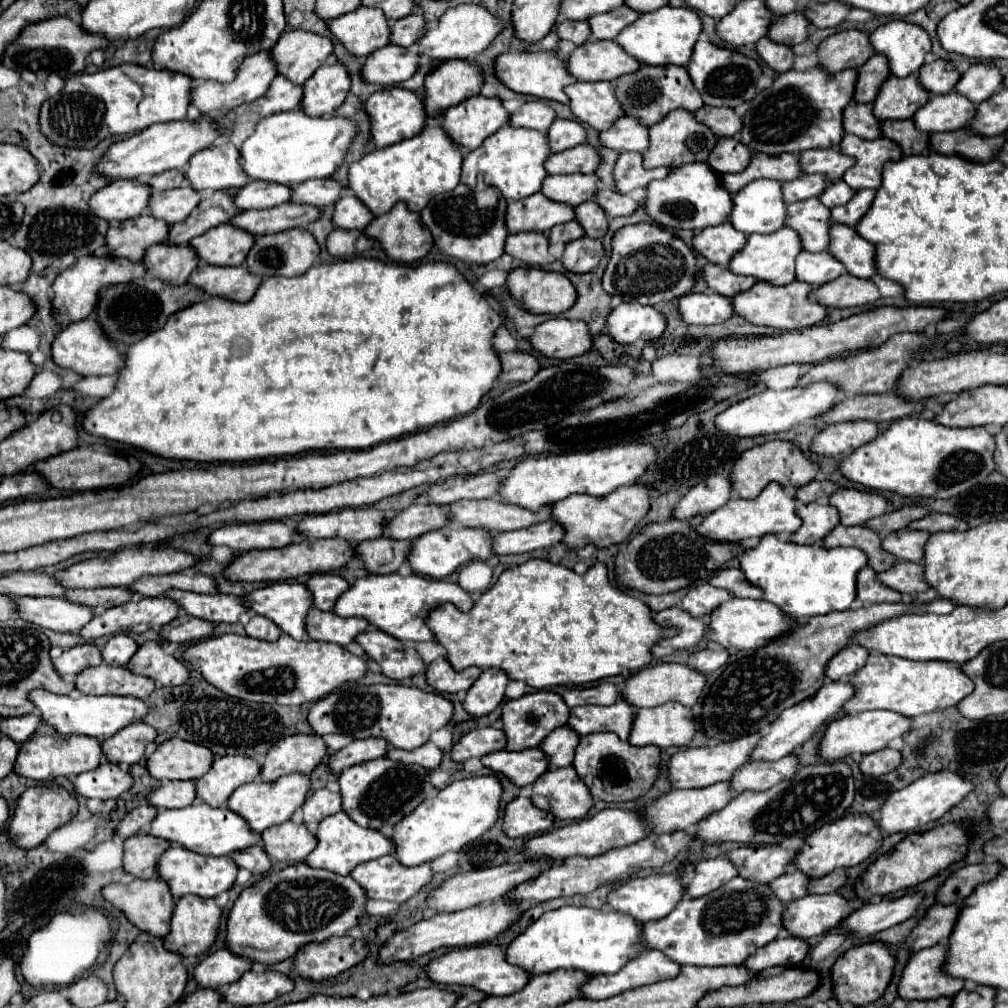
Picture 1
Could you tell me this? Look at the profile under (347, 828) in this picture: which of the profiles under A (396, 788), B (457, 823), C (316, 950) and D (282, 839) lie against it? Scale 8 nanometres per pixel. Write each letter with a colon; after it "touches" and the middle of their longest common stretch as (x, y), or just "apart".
A: touches (357, 822)
B: touches (394, 844)
C: apart
D: touches (315, 845)

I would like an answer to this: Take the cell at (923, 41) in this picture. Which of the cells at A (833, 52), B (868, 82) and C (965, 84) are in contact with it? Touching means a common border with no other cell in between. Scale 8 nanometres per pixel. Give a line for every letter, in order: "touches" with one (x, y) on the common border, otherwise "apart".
A: touches (870, 44)
B: touches (886, 61)
C: apart

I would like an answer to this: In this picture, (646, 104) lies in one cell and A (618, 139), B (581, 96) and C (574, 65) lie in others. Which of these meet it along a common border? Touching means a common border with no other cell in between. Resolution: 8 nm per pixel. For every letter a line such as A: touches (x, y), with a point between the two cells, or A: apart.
A: touches (637, 120)
B: touches (617, 99)
C: touches (627, 73)

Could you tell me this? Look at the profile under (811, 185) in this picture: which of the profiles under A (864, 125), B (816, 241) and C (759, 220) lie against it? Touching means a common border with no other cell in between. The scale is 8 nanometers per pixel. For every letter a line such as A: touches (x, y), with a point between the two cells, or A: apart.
A: apart
B: touches (802, 200)
C: touches (781, 195)

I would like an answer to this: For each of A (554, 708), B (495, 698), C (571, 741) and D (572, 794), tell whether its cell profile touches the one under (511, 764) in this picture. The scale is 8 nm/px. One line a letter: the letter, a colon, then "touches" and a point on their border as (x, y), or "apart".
A: touches (522, 748)
B: apart
C: touches (545, 754)
D: touches (542, 774)

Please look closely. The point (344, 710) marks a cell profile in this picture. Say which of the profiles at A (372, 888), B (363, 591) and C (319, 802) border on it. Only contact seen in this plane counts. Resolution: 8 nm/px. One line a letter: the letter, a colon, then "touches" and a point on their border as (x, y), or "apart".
A: apart
B: apart
C: apart

